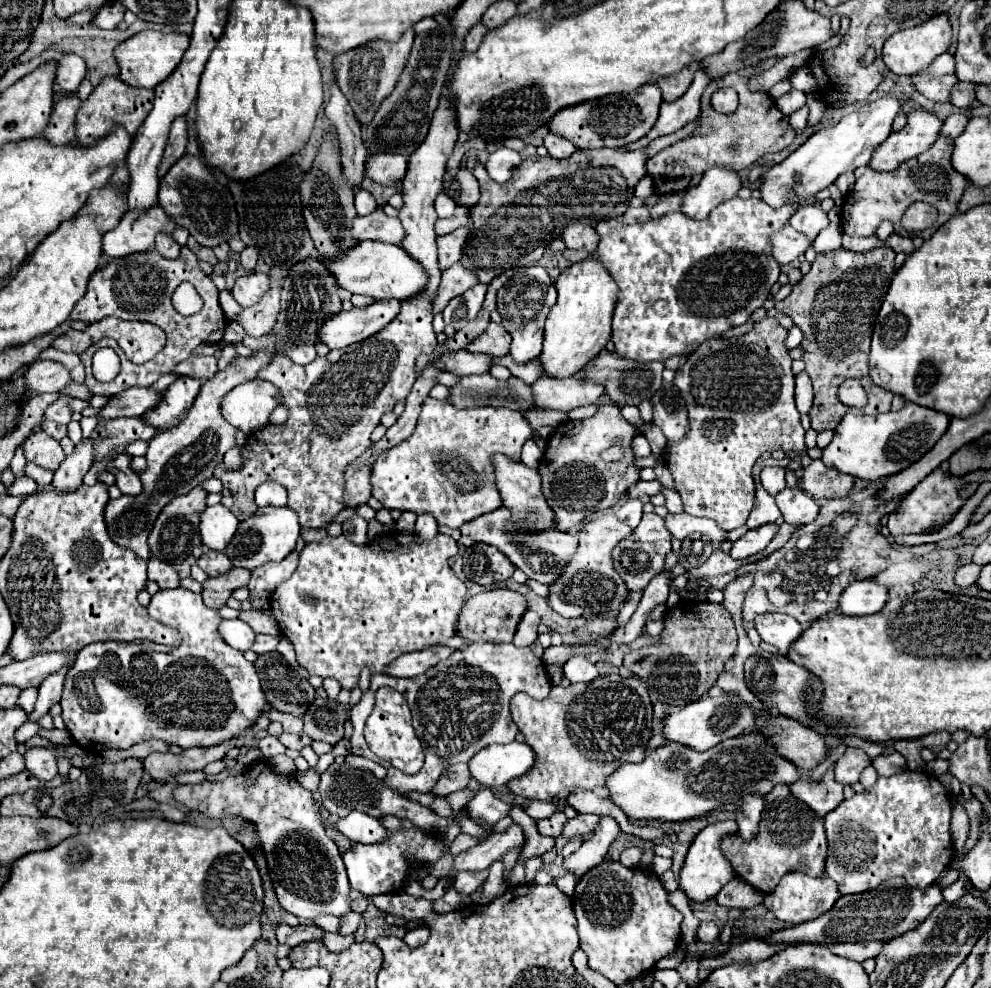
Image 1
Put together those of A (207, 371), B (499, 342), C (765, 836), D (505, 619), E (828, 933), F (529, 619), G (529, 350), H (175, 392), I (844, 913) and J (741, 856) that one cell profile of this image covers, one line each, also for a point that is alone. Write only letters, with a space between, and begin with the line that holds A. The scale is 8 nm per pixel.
A
B
C J
D
E I
F
G
H

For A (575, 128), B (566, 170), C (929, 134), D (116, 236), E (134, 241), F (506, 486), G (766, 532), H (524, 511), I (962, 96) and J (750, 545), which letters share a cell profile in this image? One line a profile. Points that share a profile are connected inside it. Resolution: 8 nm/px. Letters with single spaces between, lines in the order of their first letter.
A
B
C
D E
F H
G J
I

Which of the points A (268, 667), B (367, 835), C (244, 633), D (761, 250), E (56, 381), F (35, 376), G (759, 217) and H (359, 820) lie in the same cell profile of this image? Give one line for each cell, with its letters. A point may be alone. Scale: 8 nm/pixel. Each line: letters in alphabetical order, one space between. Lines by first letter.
A
B H
C
D G
E F

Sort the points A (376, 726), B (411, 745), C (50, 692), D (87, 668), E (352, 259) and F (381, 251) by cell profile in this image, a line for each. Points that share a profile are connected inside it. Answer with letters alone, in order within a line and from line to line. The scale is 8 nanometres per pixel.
A B
C
D
E F

